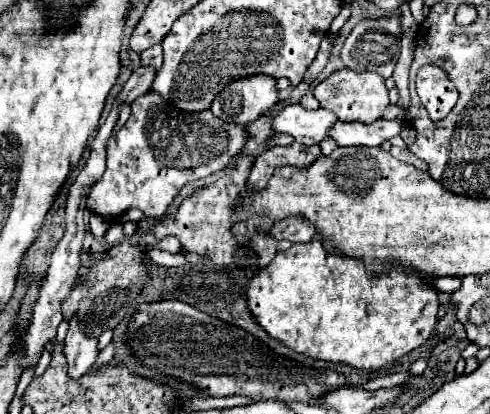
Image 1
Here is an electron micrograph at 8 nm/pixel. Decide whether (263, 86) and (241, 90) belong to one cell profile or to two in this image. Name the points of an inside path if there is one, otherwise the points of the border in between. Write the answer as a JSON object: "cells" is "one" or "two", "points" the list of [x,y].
{"cells":"one","points":[[252,85]]}

